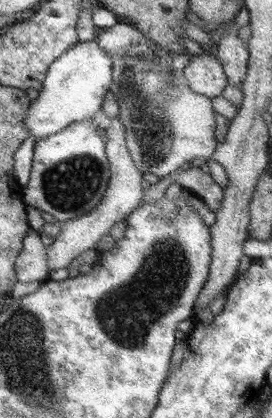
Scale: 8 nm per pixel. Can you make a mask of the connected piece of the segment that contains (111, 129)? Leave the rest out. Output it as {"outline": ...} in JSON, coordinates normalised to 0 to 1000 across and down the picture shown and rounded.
{"outline":[[[430,275],[401,287],[390,306],[390,335],[382,359],[390,361],[397,388],[408,397],[408,421],[397,426],[397,445],[364,488],[327,512],[290,522],[228,529],[228,543],[213,545],[213,557],[195,567],[188,584],[169,593],[169,634],[176,651],[199,646],[246,644],[246,632],[268,627],[268,617],[298,612],[313,598],[353,593],[371,565],[401,557],[401,545],[463,522],[463,517],[529,478],[518,447],[515,407],[489,392],[485,378],[463,356],[456,316]]]}

